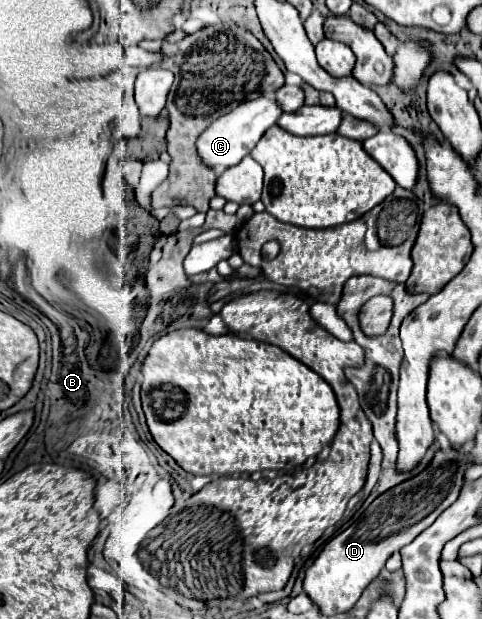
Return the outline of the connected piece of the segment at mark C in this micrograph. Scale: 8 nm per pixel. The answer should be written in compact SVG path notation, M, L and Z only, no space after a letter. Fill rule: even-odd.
M257 97L253 101L239 103L233 111L213 121L197 139L197 155L203 161L203 165L223 173L225 169L241 163L245 155L251 153L251 149L257 145L257 141L263 137L263 133L277 123L281 115L281 109L277 109L277 103L273 97Z

